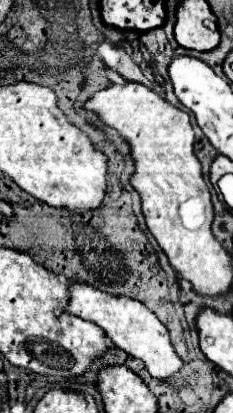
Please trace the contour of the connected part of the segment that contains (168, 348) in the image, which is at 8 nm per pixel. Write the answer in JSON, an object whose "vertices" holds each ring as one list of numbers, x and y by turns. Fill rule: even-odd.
{"vertices":[[70,280,68,292,70,292,70,302,68,302,66,310,70,314,80,316,82,320,88,320,88,322,94,322,96,326,100,326,108,334,108,338,112,340,114,346,122,348,126,354,130,354,134,358,140,358,146,364,152,378,164,382,164,380,172,378,176,372,180,372,182,360,170,342,166,326,142,302,126,298,126,296,110,296,90,284,76,282,76,280]]}

